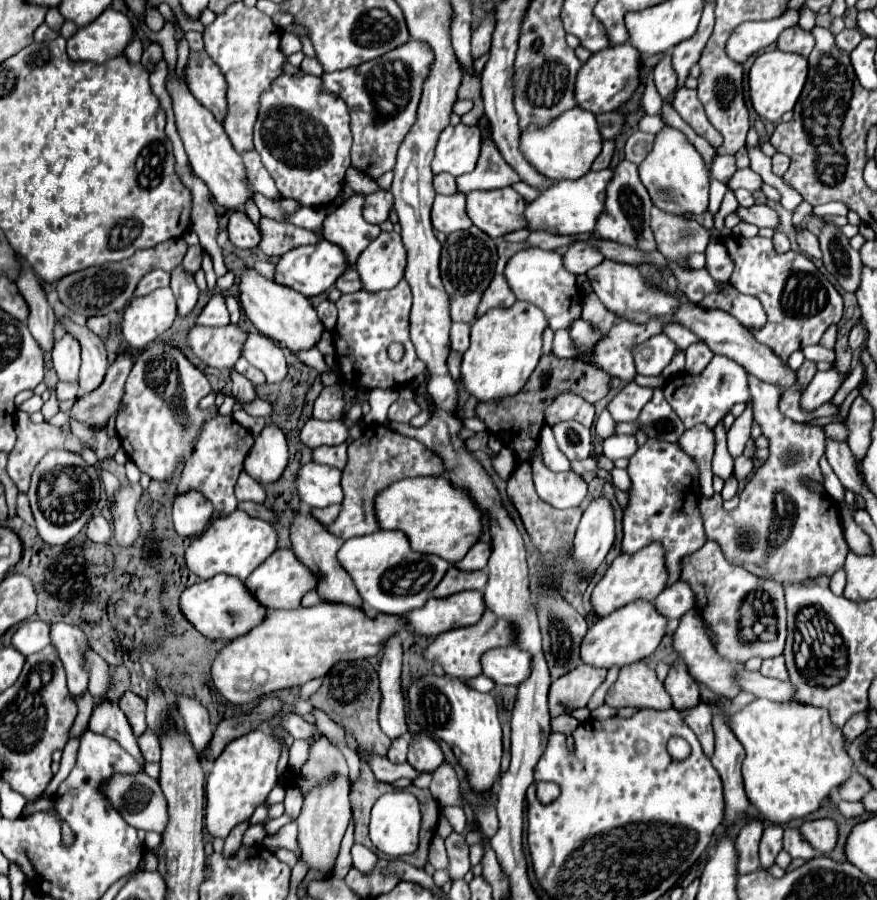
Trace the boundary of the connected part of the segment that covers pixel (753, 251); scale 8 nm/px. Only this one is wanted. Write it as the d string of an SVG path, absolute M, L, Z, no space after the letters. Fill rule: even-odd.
M729 236L727 240L723 240L723 244L735 264L729 284L741 294L755 296L767 314L767 324L761 330L755 330L753 336L761 344L773 348L773 352L779 354L783 360L787 360L789 354L795 350L803 350L805 346L817 344L823 332L831 324L837 324L841 320L841 294L805 254L793 250L779 254L773 248L773 242L761 236Z

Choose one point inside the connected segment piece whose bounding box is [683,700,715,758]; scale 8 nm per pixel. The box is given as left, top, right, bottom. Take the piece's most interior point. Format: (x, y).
(699, 719)

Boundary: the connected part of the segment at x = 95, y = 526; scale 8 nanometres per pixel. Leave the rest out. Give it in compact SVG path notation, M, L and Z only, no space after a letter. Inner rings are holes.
M101 515L94 516L88 523L87 537L93 539L100 539L102 544L109 544L112 537L112 531L109 522Z

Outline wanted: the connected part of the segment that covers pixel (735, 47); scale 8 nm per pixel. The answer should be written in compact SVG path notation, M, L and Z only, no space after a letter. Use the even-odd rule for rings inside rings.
M787 10L783 16L765 22L745 22L727 40L727 56L739 64L745 64L751 56L757 56L763 48L777 42L781 30L793 26L799 20L797 10Z

